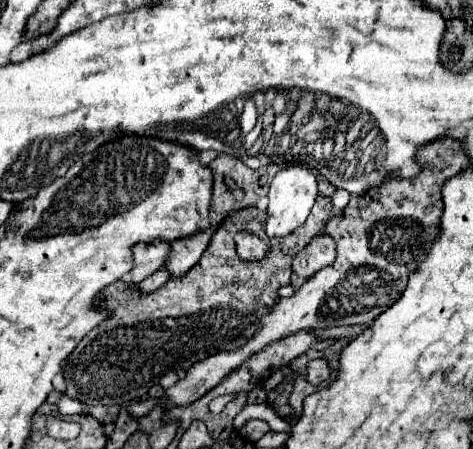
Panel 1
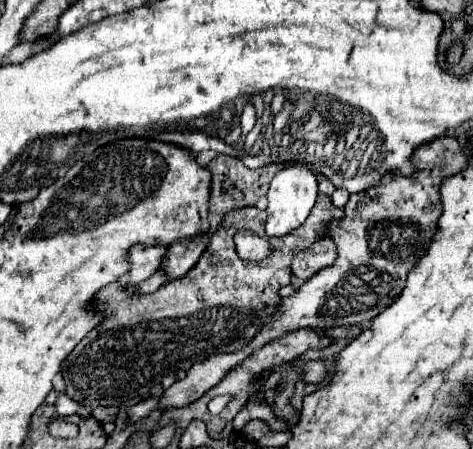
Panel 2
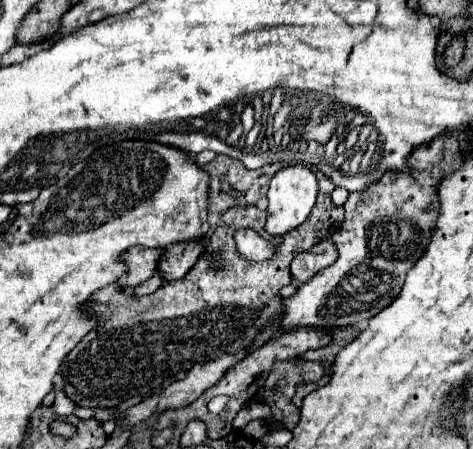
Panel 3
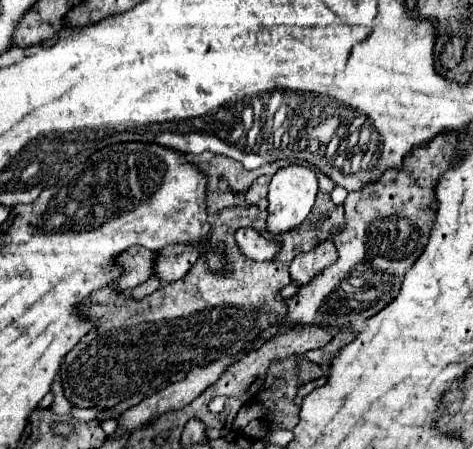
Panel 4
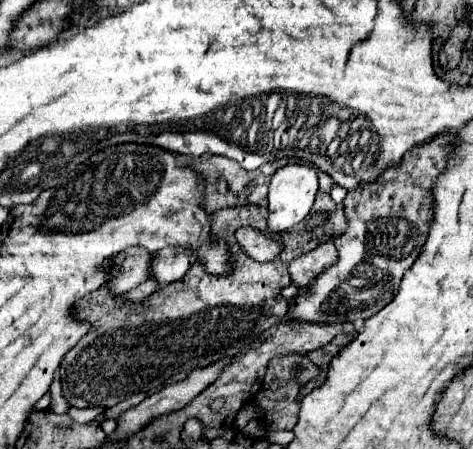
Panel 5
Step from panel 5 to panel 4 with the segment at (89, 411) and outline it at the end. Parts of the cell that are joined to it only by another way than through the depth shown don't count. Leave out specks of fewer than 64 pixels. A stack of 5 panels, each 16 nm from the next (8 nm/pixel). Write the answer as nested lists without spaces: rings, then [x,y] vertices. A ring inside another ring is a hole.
[[[73,408],[70,415],[78,422],[88,422],[96,419],[98,408]]]

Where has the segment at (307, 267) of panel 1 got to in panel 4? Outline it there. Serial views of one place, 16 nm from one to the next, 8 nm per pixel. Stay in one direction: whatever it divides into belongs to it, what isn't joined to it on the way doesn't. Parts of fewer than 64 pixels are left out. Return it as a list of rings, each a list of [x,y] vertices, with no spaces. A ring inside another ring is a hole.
[[[326,240],[322,244],[318,244],[314,250],[300,254],[292,260],[290,264],[290,278],[294,282],[298,282],[298,286],[308,284],[314,276],[318,276],[324,268],[332,266],[336,262],[336,246],[332,244],[332,240]]]

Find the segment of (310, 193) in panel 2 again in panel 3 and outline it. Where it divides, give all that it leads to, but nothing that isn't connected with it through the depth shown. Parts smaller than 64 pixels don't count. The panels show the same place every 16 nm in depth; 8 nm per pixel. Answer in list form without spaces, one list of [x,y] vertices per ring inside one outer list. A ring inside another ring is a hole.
[[[286,166],[278,170],[270,182],[268,190],[268,222],[266,232],[272,236],[282,236],[292,228],[298,228],[310,214],[314,200],[318,194],[318,180],[316,174],[306,166]]]

